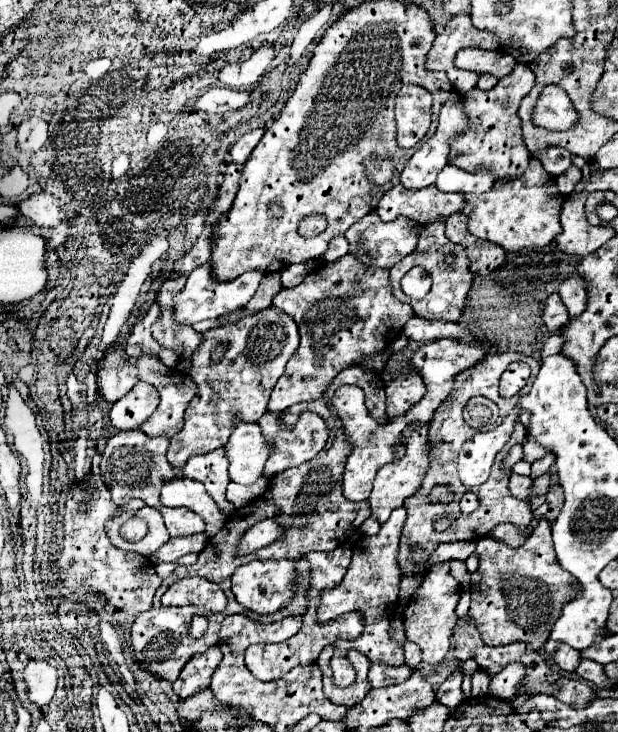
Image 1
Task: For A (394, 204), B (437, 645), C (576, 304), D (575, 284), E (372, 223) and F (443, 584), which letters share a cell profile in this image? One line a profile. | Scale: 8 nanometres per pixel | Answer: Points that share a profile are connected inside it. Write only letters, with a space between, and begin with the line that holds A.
A
B F
C D
E

